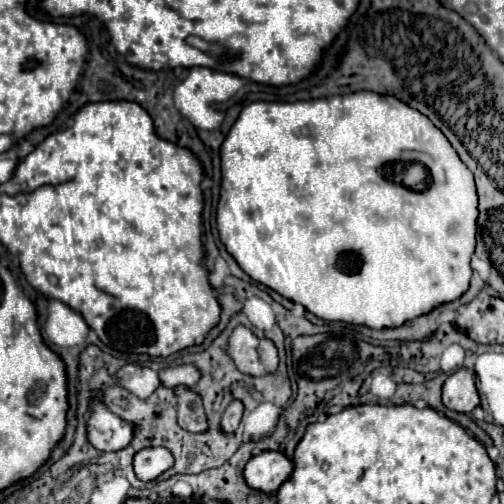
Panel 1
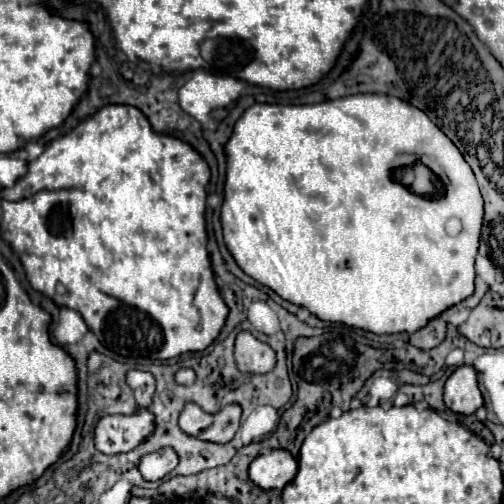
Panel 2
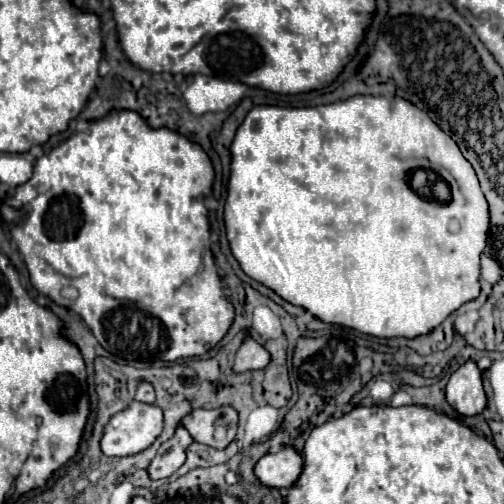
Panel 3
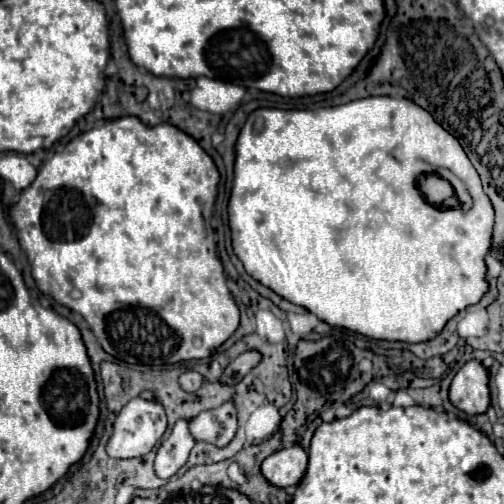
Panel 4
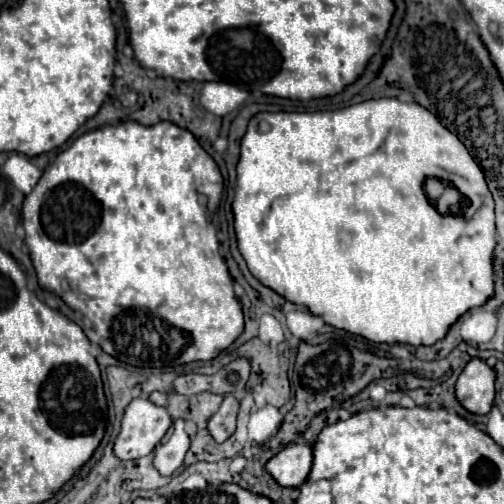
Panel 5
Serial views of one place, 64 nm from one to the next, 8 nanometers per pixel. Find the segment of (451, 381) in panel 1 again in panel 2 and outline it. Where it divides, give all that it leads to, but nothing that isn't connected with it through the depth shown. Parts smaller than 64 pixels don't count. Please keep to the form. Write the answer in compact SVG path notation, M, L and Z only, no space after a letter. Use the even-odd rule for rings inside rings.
M460 366L450 374L444 386L444 402L458 414L474 414L484 406L482 392L478 388L478 372L474 366Z

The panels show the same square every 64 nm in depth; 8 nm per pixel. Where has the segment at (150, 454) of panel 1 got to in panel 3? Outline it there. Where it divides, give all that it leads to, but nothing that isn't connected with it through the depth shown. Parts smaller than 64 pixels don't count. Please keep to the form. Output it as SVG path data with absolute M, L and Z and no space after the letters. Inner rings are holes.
M180 424L174 432L174 436L170 440L166 440L158 452L156 458L150 462L148 472L150 478L158 480L158 478L170 478L186 460L186 450L192 444L192 436L188 434L188 430Z

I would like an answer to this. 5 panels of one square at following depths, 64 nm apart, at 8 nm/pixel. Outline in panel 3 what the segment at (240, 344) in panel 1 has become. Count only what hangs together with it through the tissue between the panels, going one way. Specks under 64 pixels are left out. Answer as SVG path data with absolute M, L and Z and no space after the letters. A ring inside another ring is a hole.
M246 338L244 344L240 346L234 362L234 372L242 374L246 370L258 370L264 368L270 362L270 354L252 338Z

